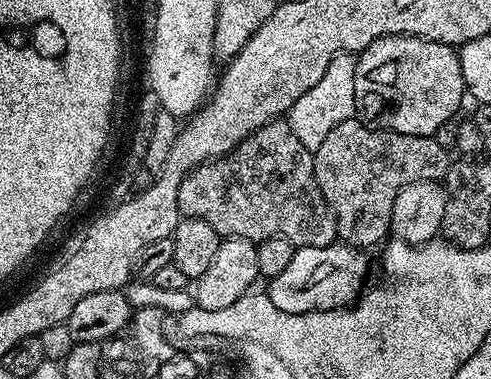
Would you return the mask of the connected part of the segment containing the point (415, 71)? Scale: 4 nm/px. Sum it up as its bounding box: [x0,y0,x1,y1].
[356,35,467,137]

